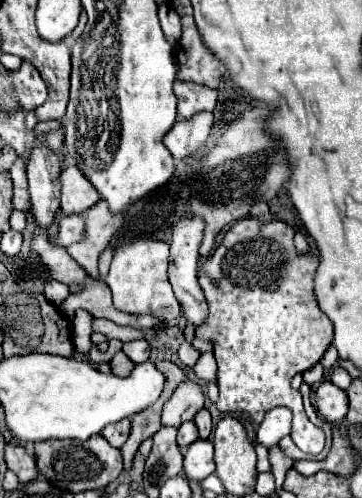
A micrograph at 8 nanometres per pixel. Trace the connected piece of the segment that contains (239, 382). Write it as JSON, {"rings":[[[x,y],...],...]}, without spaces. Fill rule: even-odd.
{"rings":[[[245,217],[237,221],[223,237],[221,245],[215,249],[211,257],[199,269],[199,285],[209,305],[209,313],[205,323],[195,329],[195,337],[213,343],[213,355],[217,359],[217,385],[219,385],[219,401],[215,407],[221,413],[237,413],[243,411],[251,417],[253,423],[263,421],[263,403],[273,409],[275,405],[285,405],[293,411],[293,431],[291,437],[295,445],[309,455],[317,455],[323,451],[325,433],[313,425],[307,415],[301,393],[295,391],[289,383],[293,375],[305,373],[311,369],[327,347],[333,341],[333,325],[329,317],[317,307],[317,297],[313,293],[313,279],[319,263],[319,255],[297,253],[293,245],[295,229],[279,219],[261,223],[253,217]],[[227,267],[241,267],[241,285],[233,283]]]}

